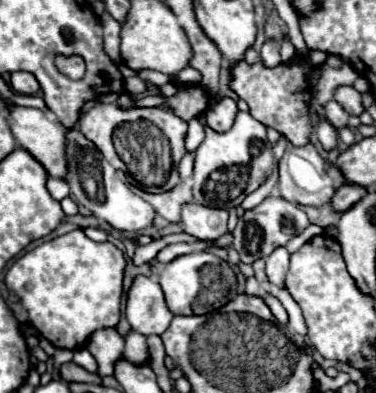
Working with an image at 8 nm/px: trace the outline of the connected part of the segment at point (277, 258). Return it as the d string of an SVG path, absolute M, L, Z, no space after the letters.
M276 248L268 260L266 260L266 276L270 280L270 284L278 286L278 288L284 288L284 278L286 278L286 272L288 272L288 250L286 248Z

